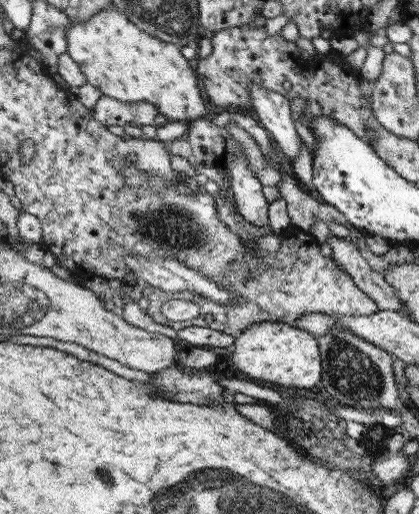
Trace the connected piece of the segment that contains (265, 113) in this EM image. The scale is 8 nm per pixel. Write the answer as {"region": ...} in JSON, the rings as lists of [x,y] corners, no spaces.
{"region":[[[255,83],[250,87],[255,107],[253,113],[272,132],[279,151],[287,155],[293,163],[297,162],[303,141],[295,128],[291,101],[281,92],[269,90],[266,86]]]}

